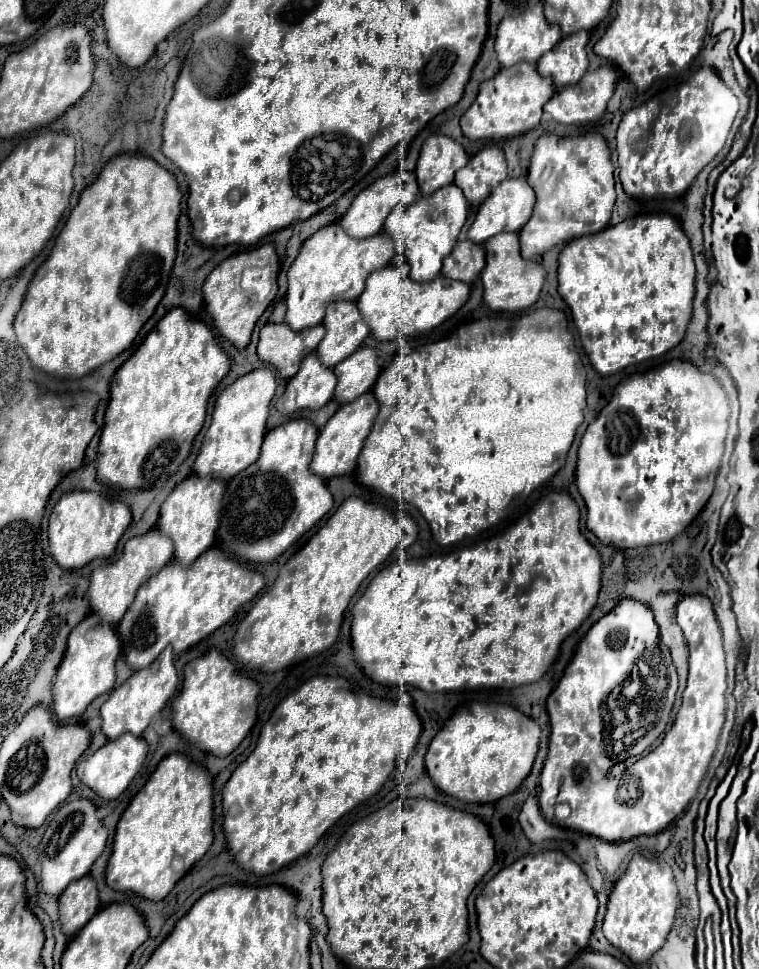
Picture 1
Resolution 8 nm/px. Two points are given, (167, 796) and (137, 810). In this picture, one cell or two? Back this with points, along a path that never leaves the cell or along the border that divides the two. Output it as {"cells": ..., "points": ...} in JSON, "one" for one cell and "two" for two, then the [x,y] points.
{"cells":"one","points":[[149,804],[136,803]]}

